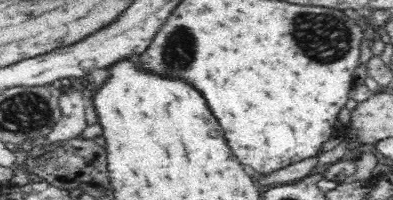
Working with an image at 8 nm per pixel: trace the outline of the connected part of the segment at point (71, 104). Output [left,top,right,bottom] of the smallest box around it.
[41,87,86,149]

